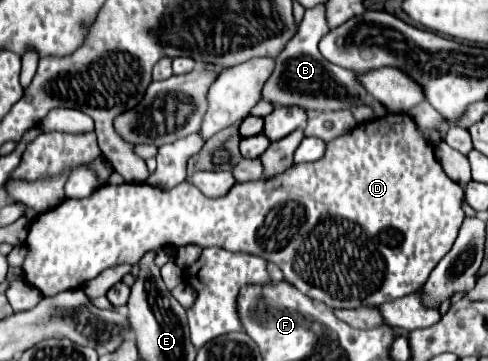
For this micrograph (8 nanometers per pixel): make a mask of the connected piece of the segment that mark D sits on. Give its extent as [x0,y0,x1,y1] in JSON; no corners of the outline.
[22,113,464,309]

